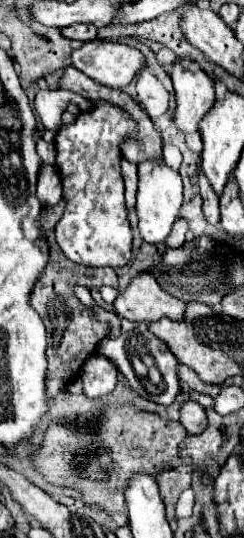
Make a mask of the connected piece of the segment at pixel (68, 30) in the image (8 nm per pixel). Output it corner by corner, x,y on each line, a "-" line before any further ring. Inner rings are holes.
70,25
62,29
62,35
66,39
78,39
78,41
94,41
96,39
96,27
94,25

